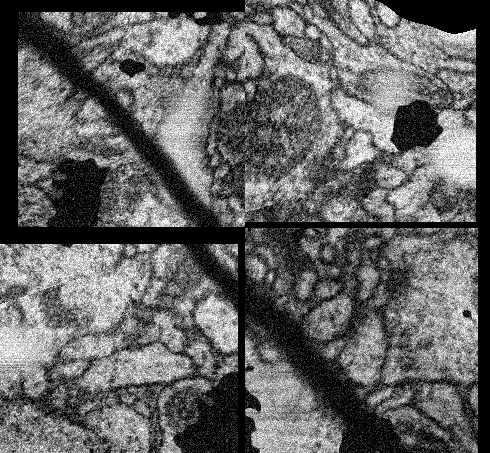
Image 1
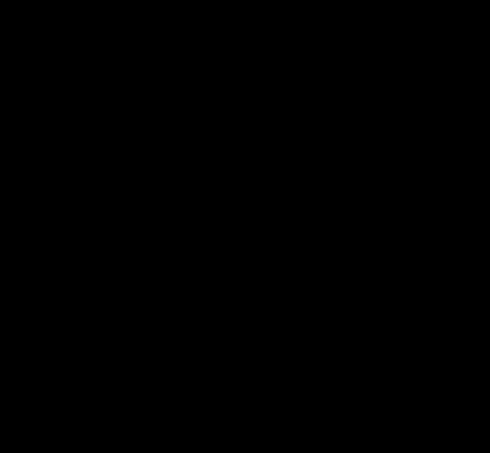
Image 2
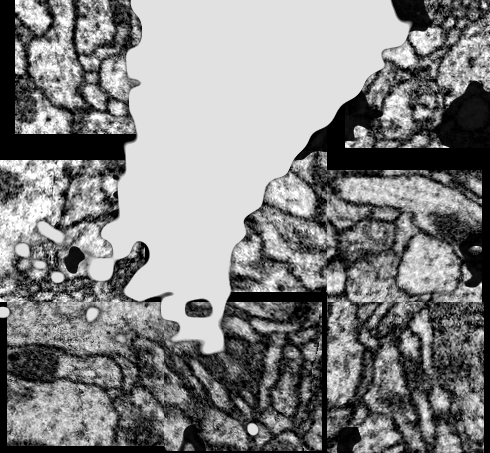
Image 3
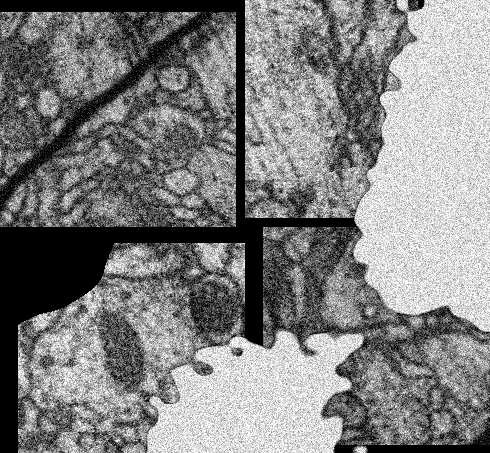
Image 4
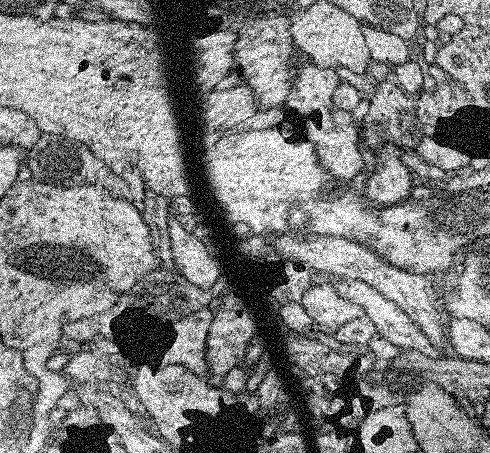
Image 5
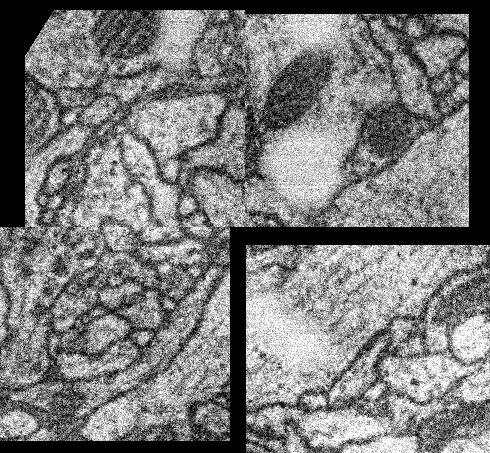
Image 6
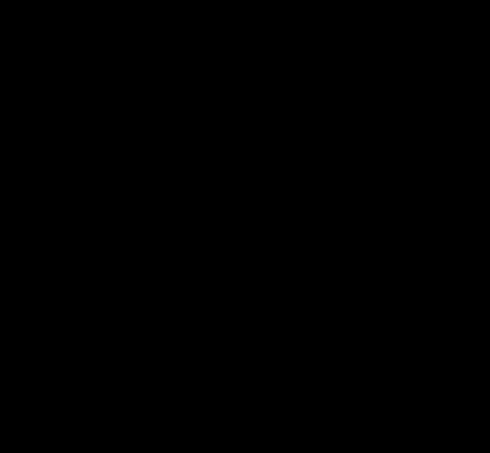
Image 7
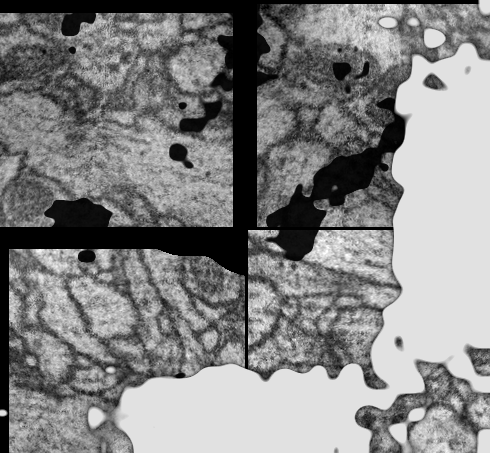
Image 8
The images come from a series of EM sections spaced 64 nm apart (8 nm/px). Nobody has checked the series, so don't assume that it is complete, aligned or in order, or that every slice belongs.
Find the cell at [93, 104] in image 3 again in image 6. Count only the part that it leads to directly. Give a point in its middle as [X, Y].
[169, 170]

